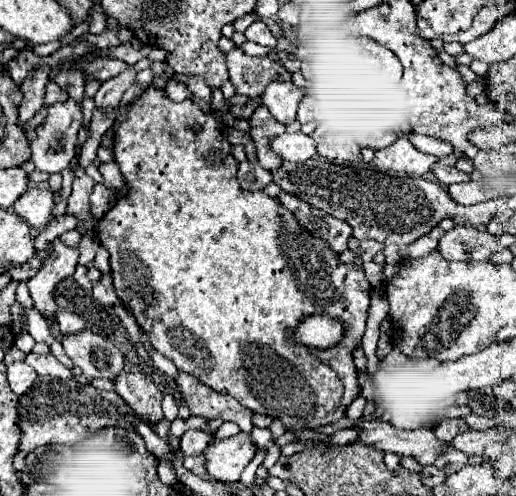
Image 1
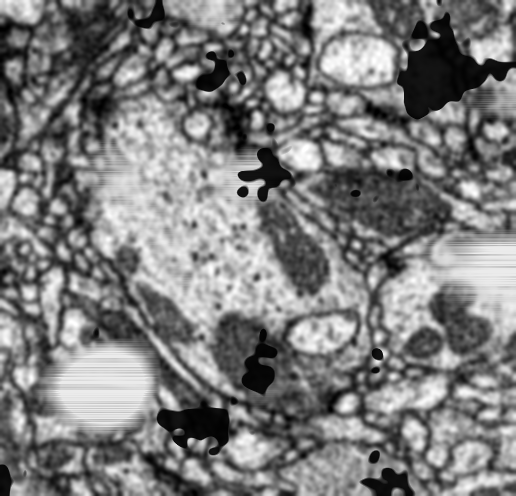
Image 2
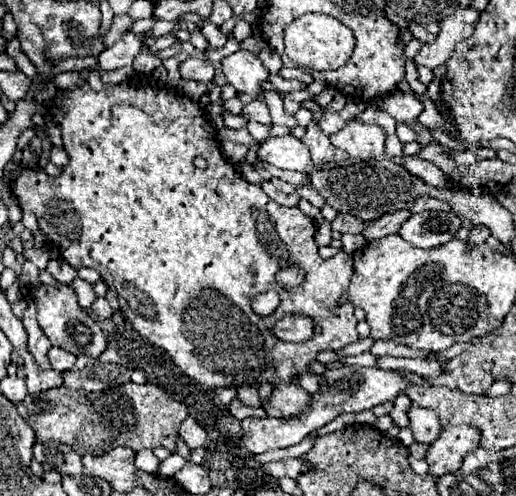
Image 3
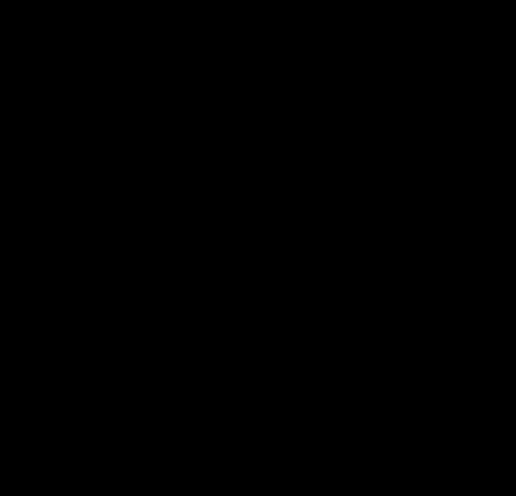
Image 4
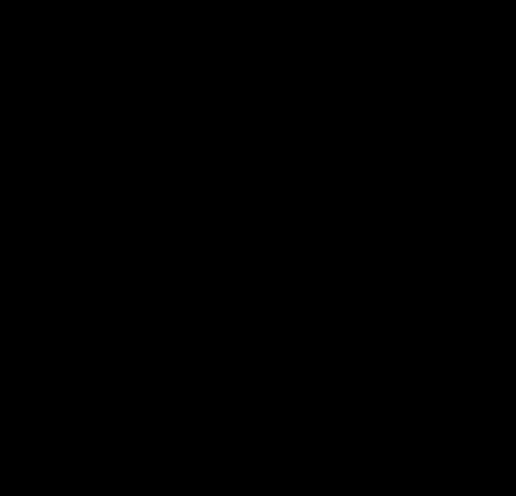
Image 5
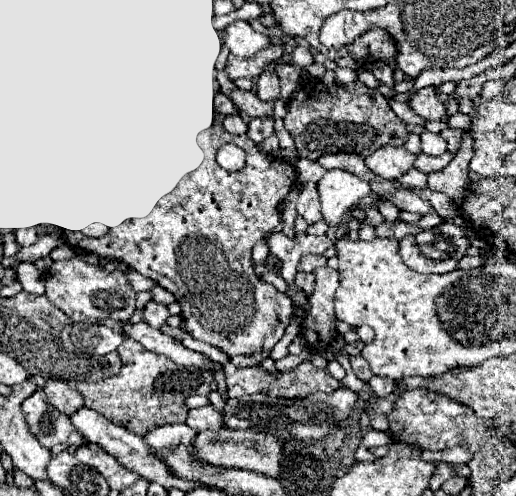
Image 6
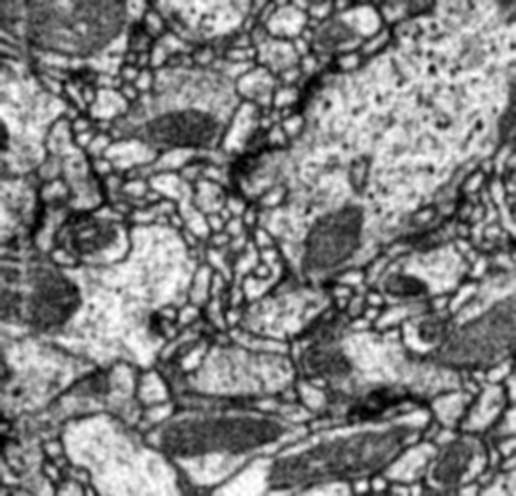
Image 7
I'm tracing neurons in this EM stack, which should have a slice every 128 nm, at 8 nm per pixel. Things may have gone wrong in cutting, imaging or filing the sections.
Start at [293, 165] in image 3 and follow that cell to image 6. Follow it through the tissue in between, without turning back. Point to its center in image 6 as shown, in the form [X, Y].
[339, 190]

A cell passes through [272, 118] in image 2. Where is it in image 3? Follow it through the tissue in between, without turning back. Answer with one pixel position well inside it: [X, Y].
[258, 111]

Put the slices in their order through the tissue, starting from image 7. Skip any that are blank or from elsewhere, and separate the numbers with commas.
7, 6, 3, 2, 1

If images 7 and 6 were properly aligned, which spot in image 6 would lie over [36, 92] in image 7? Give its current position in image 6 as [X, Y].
[486, 100]

